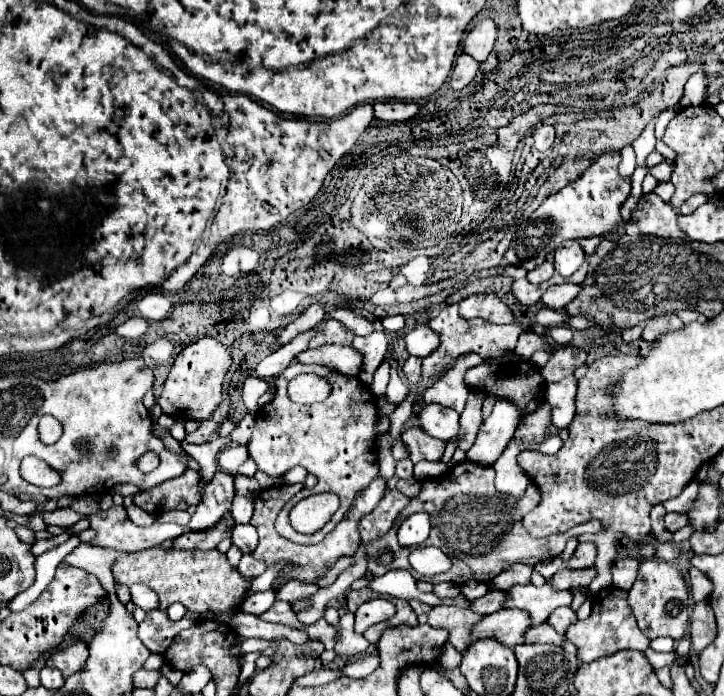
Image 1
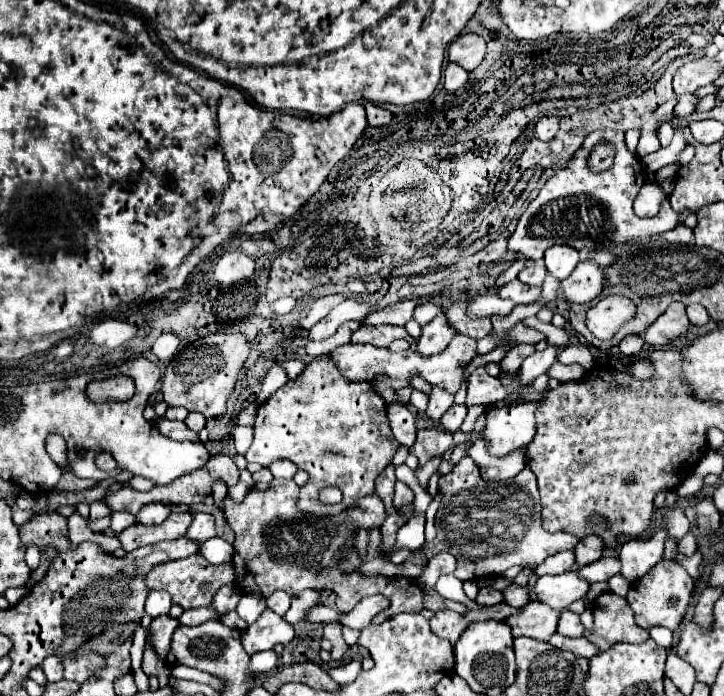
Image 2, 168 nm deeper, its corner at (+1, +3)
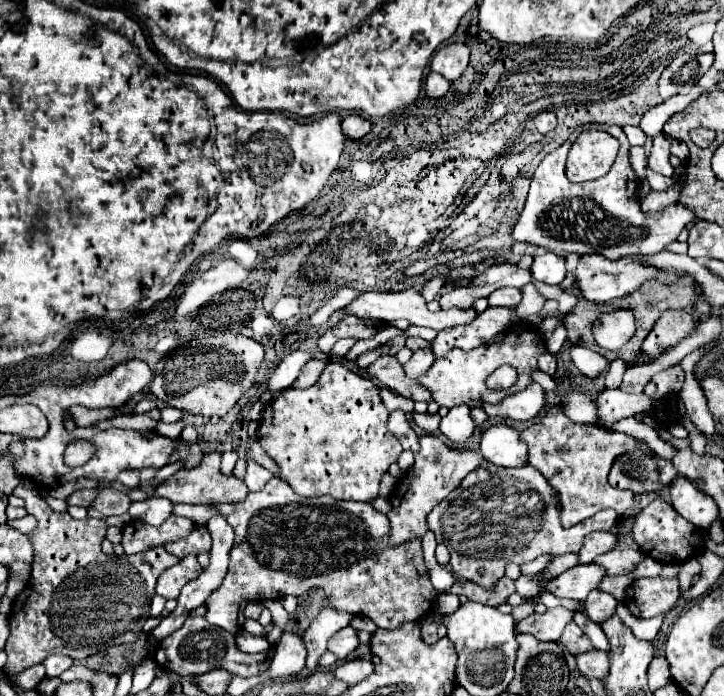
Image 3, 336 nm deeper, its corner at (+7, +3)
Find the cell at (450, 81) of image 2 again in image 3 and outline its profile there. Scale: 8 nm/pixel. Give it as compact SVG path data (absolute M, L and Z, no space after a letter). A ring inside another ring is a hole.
M429 73L427 79L425 79L423 89L425 89L425 95L427 95L429 99L439 99L439 97L443 97L443 95L447 93L449 85L451 85L451 83L445 81L439 73Z

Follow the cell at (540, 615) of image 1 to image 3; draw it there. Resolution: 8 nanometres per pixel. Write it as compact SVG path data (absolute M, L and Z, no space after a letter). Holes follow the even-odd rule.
M577 565L559 577L555 577L549 585L547 591L555 593L557 597L567 597L575 601L585 601L589 591L593 591L601 579L605 577L605 569L601 565Z

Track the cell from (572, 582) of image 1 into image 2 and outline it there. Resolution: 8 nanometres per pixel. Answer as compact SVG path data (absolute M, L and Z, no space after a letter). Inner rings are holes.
M607 555L607 557L601 557L595 563L589 563L585 567L577 567L575 571L577 571L577 575L581 579L585 579L589 583L593 583L593 581L607 581L609 577L619 573L619 559L615 555Z

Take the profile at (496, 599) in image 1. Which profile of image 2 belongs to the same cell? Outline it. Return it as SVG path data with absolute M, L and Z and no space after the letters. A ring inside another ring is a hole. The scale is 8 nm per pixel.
M511 583L509 587L505 587L505 589L501 591L501 595L503 595L503 603L507 603L507 605L511 605L511 607L515 607L515 609L519 609L521 605L525 605L525 603L529 601L529 591L527 591L527 587L519 587L519 585L515 585L515 583Z

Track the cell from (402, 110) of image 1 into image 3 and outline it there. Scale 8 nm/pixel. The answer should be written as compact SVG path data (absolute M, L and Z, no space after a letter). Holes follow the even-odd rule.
M353 113L353 115L349 115L349 117L345 117L345 119L343 119L341 127L343 127L343 133L345 133L345 137L347 137L347 139L357 141L357 139L361 139L361 137L365 137L365 135L369 133L371 123L369 123L369 121L365 121L363 117L359 117L359 115L355 115L355 113Z

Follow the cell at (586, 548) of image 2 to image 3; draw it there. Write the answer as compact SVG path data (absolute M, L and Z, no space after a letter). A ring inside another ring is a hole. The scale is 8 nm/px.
M597 531L585 537L585 545L579 551L579 561L581 563L593 563L595 557L611 551L617 545L617 535L609 531Z

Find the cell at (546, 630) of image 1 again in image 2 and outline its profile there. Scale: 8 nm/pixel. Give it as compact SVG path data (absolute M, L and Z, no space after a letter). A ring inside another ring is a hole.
M553 633L551 639L549 639L549 643L553 647L557 647L557 649L565 649L565 651L571 651L573 655L581 655L581 657L587 657L587 659L591 659L593 655L597 655L597 649L585 637L573 639L573 637L563 637L559 633Z

